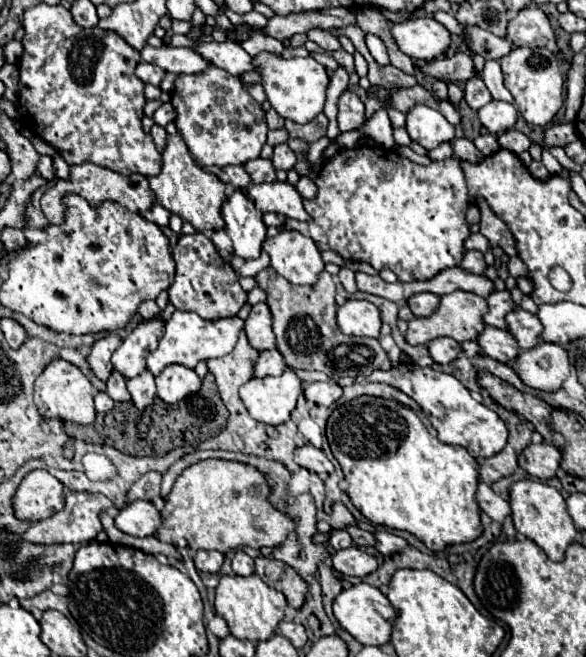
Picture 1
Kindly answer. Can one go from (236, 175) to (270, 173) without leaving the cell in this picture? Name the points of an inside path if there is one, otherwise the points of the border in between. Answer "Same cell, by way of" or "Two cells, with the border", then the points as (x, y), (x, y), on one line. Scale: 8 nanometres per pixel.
Two cells, with the border (243, 165), (243, 167), (246, 169), (246, 172), (250, 175), (251, 185)

